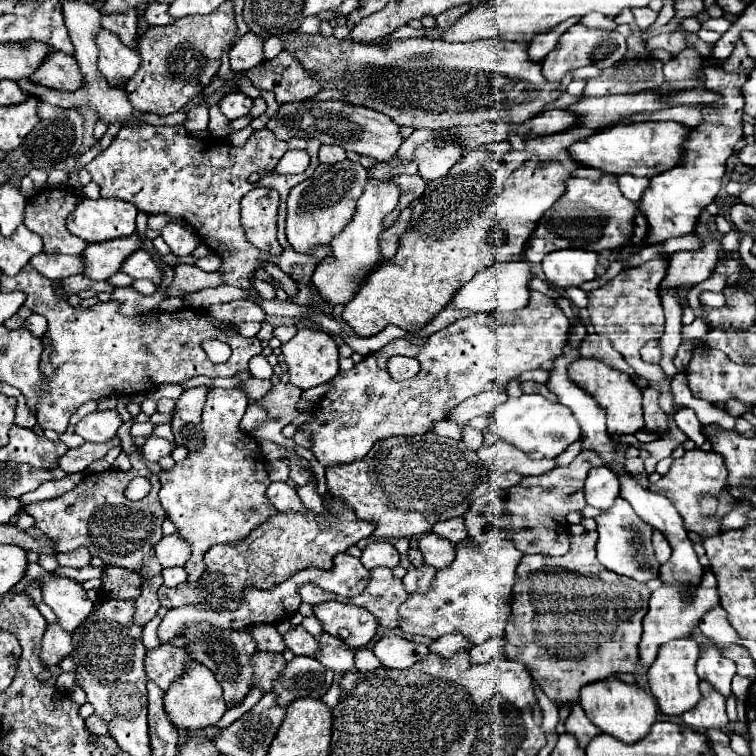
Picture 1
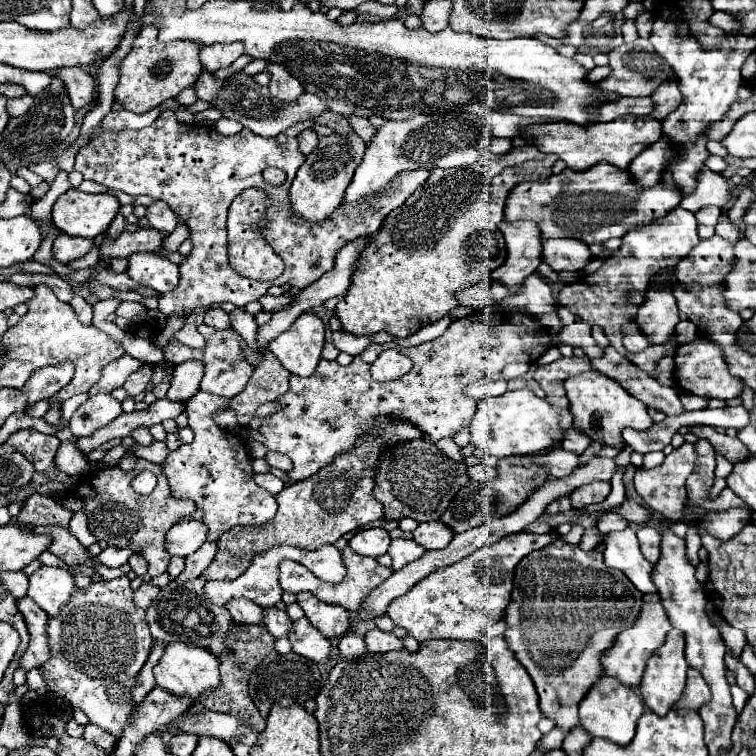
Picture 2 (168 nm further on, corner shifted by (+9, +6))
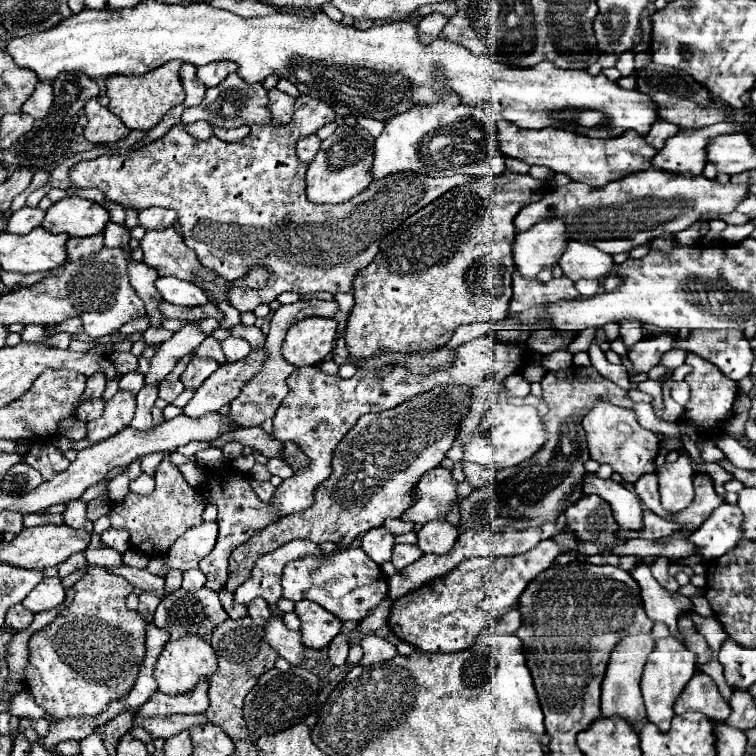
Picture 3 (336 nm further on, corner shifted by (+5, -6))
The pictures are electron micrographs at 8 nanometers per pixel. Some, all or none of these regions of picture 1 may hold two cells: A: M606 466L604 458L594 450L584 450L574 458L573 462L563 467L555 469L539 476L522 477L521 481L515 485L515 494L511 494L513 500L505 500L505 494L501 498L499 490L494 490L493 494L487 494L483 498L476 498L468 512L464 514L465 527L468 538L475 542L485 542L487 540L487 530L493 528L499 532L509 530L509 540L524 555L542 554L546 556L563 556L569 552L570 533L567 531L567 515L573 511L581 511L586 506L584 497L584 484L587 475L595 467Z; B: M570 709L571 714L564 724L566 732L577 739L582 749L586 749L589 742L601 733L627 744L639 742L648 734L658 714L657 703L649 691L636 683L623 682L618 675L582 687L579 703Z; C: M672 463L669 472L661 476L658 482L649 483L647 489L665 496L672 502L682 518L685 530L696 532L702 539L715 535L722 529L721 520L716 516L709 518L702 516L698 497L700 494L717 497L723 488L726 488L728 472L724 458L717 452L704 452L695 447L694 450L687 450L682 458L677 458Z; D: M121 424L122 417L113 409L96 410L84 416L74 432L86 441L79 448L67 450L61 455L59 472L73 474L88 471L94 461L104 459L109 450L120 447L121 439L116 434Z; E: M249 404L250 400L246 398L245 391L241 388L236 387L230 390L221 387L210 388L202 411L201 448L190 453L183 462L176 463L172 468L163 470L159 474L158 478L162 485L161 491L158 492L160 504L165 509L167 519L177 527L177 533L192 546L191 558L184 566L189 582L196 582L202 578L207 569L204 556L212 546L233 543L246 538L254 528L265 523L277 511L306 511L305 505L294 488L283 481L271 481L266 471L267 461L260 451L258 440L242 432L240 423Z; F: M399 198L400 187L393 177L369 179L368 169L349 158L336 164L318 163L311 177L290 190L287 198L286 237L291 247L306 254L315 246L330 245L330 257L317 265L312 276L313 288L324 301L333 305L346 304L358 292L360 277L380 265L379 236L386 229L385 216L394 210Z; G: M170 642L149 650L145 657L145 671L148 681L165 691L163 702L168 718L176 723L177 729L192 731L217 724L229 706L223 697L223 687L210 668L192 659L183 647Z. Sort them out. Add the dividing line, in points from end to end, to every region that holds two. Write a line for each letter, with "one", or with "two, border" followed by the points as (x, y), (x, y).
A: one
B: two, border (578, 704), (586, 717), (601, 732)
C: one
D: two, border (116, 435), (102, 442), (86, 441)
E: two, border (272, 481), (266, 488), (265, 495), (268, 501), (278, 510)
F: two, border (368, 178), (356, 200), (352, 216), (342, 230), (329, 242), (330, 244)
G: two, border (192, 659), (185, 664), (185, 670), (165, 691)

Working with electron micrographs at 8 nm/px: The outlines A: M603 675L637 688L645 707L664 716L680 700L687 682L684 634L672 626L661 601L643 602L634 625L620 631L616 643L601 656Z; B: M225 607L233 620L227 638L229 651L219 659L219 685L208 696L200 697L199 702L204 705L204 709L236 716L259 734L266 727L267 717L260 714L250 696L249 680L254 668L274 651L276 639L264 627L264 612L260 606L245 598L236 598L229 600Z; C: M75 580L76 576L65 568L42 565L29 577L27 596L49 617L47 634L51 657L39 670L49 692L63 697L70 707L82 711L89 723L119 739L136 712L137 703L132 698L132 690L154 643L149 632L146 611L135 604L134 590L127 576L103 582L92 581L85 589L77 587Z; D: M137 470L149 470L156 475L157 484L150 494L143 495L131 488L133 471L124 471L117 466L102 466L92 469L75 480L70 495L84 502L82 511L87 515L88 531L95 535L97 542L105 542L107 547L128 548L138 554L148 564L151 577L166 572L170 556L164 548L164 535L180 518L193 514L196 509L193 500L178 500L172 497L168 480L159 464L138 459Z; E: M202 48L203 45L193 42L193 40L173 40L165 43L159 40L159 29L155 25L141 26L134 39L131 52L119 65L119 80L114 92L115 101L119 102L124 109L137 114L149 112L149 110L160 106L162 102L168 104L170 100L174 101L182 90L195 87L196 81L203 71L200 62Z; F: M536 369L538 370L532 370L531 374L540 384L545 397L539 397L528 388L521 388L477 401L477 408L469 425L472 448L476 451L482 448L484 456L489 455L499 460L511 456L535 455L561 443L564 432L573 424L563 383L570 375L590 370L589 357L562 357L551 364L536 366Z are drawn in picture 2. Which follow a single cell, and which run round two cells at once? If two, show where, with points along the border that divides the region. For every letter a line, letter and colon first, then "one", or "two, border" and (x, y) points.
A: two, border (672, 626), (665, 634), (661, 644), (645, 662), (637, 688)
B: two, border (233, 623), (248, 625), (263, 625)
C: two, border (77, 587), (59, 612), (49, 617)
D: one
E: one
F: two, border (545, 397), (557, 412), (560, 418), (560, 427), (564, 431)

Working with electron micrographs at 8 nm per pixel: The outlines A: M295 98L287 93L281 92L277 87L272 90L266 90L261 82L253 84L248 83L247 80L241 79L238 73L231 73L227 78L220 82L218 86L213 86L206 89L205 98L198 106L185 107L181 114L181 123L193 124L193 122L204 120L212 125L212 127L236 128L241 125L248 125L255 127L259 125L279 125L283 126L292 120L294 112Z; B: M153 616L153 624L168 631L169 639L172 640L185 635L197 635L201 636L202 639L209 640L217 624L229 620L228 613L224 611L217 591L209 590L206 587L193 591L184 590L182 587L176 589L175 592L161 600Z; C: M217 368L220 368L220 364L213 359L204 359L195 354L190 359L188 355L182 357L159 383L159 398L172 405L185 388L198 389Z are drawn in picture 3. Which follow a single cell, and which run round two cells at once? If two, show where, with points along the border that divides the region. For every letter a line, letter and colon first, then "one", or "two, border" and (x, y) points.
A: two, border (267, 90), (267, 108), (273, 122)
B: one
C: two, border (189, 359), (180, 377), (185, 387)

